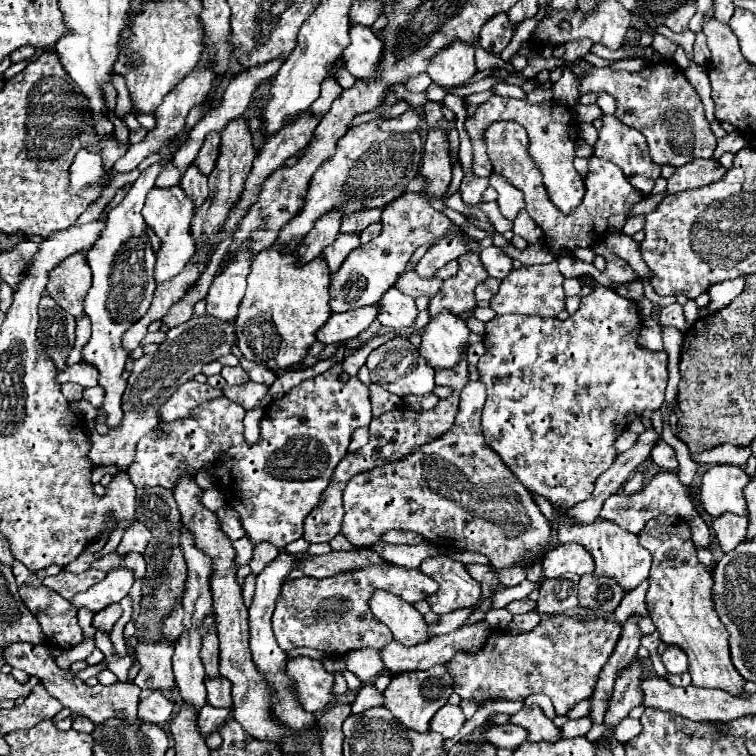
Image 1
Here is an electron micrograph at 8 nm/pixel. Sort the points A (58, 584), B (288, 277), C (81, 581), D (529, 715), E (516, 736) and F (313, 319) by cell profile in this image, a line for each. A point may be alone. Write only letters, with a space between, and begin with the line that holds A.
A C
B F
D
E

